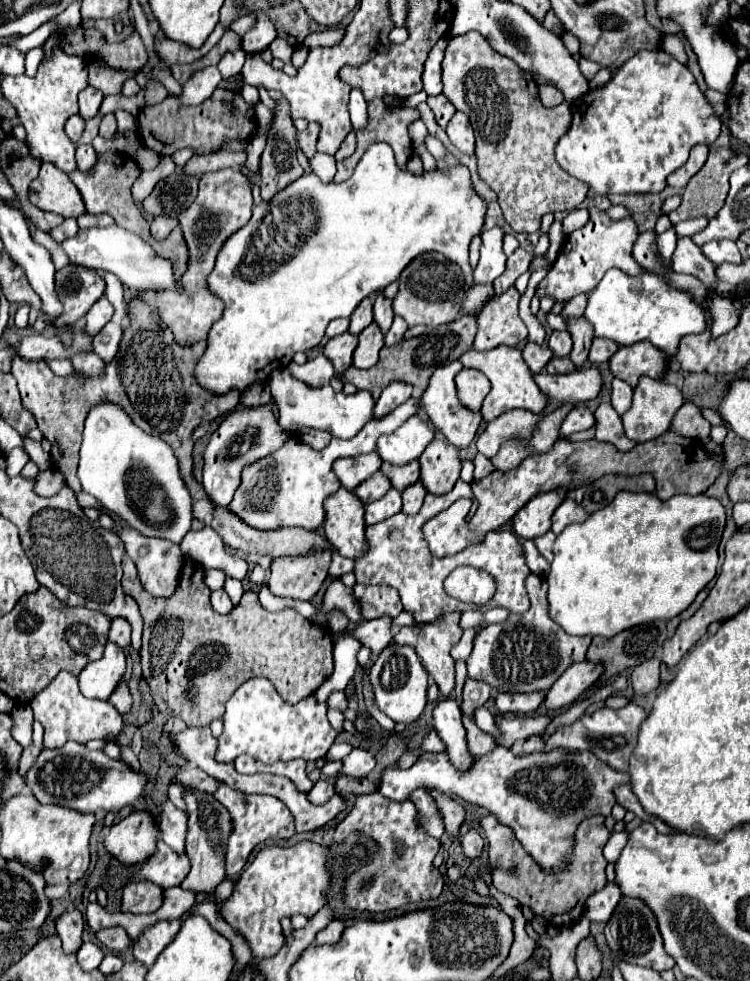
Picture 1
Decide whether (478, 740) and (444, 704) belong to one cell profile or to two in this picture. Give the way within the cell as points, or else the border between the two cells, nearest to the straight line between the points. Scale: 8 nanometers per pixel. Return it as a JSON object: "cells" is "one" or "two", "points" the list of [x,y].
{"cells":"two","points":[[462,714],[463,725],[465,726],[467,731],[468,745],[471,749],[471,752],[474,755],[476,755],[476,757]]}

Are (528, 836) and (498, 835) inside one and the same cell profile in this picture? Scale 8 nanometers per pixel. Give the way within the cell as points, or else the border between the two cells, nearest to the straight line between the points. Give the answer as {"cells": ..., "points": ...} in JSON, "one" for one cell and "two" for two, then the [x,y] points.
{"cells":"two","points":[[488,813],[494,814],[505,826],[509,826],[513,830],[515,838],[521,842],[525,852],[530,854],[530,857],[533,857],[537,863]]}

